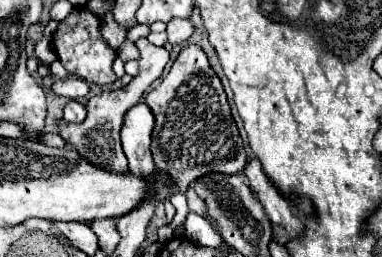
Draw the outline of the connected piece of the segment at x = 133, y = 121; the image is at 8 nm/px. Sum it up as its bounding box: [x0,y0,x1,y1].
[121,103,153,177]

